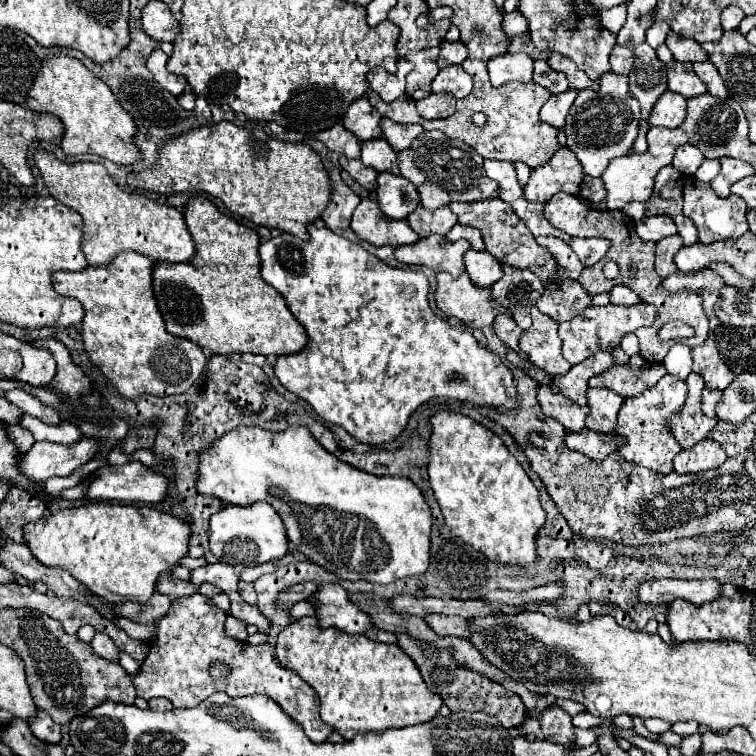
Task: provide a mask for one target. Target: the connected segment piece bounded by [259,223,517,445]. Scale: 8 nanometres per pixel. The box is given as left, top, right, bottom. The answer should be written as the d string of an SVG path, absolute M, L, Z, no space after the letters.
M309 223L307 225L309 231L309 241L301 241L299 237L293 237L289 233L281 233L277 237L271 237L267 241L261 241L259 245L259 257L261 257L261 277L265 283L269 283L271 287L275 287L287 301L289 311L299 319L299 323L305 327L307 331L307 347L303 347L299 353L293 355L281 355L277 357L275 365L273 365L273 373L279 379L279 383L295 393L297 397L301 397L303 401L307 401L313 411L323 417L329 423L341 425L349 435L353 435L357 441L361 443L371 443L371 445L381 445L387 441L393 441L407 425L411 413L425 401L429 401L431 397L455 397L459 401L471 401L477 405L487 405L487 407L495 407L497 411L507 411L507 409L517 409L517 401L515 401L515 383L513 383L513 375L511 371L501 363L501 359L497 355L493 355L493 351L483 349L477 345L475 337L461 329L461 327L453 327L449 325L445 319L437 317L427 301L427 293L429 293L429 281L422 272L411 270L395 269L389 267L387 263L383 263L379 257L367 253L365 249L361 249L359 245L351 243L345 237L335 235L333 231L329 231L329 227L321 225L321 223Z

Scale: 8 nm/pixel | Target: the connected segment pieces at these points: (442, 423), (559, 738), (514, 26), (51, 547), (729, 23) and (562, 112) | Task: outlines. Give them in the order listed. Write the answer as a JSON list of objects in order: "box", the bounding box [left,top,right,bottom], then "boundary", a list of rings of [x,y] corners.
[{"box":[429,413,545,565],"boundary":[[[435,413],[429,419],[429,483],[441,505],[447,527],[473,549],[485,553],[493,563],[503,565],[529,565],[535,561],[537,545],[535,537],[539,527],[545,523],[545,511],[539,503],[539,491],[517,463],[517,459],[507,451],[505,443],[489,429],[475,423],[471,417],[459,413]]]},{"box":[539,705,575,745],"boundary":[[[549,705],[541,715],[539,715],[539,723],[541,723],[541,729],[545,733],[545,737],[551,741],[551,743],[559,743],[559,745],[575,745],[573,743],[573,723],[571,723],[571,717],[555,707],[555,705]]]},{"box":[501,11,527,37],"boundary":[[[513,11],[513,13],[503,13],[503,23],[501,23],[503,31],[509,35],[509,37],[517,37],[517,35],[523,35],[527,31],[527,21],[525,17],[519,13],[519,11]]]},{"box":[25,503,191,603],"boundary":[[[89,503],[83,507],[61,509],[55,511],[51,517],[43,517],[35,523],[25,525],[25,543],[29,545],[33,557],[47,567],[59,567],[69,571],[75,579],[79,579],[91,593],[105,597],[105,595],[121,595],[129,601],[147,603],[153,595],[155,585],[161,573],[173,573],[179,561],[189,551],[189,535],[191,527],[187,521],[177,519],[173,515],[161,513],[155,507],[151,509],[151,519],[145,519],[137,507],[121,505],[121,503]]]},{"box":[721,7,745,31],"boundary":[[[727,7],[727,9],[723,9],[723,13],[721,13],[723,29],[725,29],[725,31],[737,29],[739,23],[743,21],[743,17],[745,17],[745,13],[743,13],[739,7]]]},{"box":[541,89,577,129],"boundary":[[[567,89],[567,91],[559,93],[559,95],[551,95],[549,101],[541,107],[541,121],[561,129],[565,125],[567,111],[573,105],[575,97],[577,97],[577,89]]]}]

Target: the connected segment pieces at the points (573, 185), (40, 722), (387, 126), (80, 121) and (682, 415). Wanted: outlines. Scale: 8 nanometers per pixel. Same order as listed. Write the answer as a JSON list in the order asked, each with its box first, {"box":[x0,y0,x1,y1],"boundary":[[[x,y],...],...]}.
[{"box":[525,147,581,203],"boundary":[[[561,147],[549,163],[533,169],[525,191],[525,199],[535,203],[547,203],[555,193],[563,191],[575,195],[581,185],[581,163],[567,147]]]},{"box":[29,711,61,745],"boundary":[[[39,711],[37,717],[33,719],[33,723],[29,723],[33,735],[37,739],[41,739],[43,743],[51,743],[51,745],[59,745],[61,743],[61,725],[53,723],[53,719],[49,719],[49,715],[45,715],[45,711]]]},{"box":[379,119,423,151],"boundary":[[[381,119],[379,125],[383,131],[383,137],[389,141],[389,145],[395,151],[409,147],[411,141],[423,131],[419,125],[401,125],[401,123],[393,123],[391,119]]]},{"box":[25,53,137,165],"boundary":[[[63,53],[43,59],[25,105],[37,113],[53,113],[61,119],[65,127],[61,149],[65,155],[95,153],[119,165],[137,163],[137,147],[133,147],[133,131],[137,127],[131,115],[119,107],[117,97],[109,87],[101,83],[101,79],[97,79],[79,59]]]},{"box":[667,405,717,449],"boundary":[[[685,405],[679,413],[673,413],[667,419],[667,429],[681,443],[683,449],[689,449],[695,443],[699,443],[701,439],[705,439],[709,435],[709,431],[715,427],[715,423],[717,423],[717,417],[709,419],[701,411],[693,413]]]}]

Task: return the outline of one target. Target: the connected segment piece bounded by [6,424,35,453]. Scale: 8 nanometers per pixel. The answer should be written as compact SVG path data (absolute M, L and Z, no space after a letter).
M20 424L7 426L6 431L9 437L11 437L11 440L23 453L27 452L35 443L32 434Z

